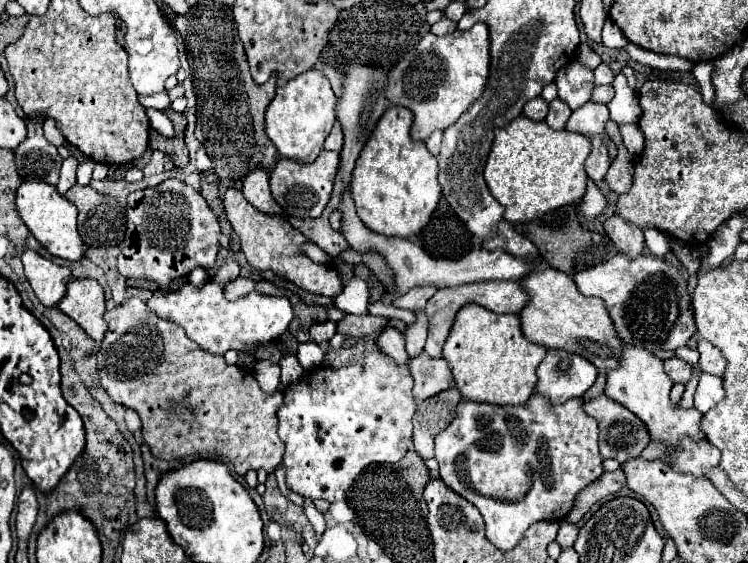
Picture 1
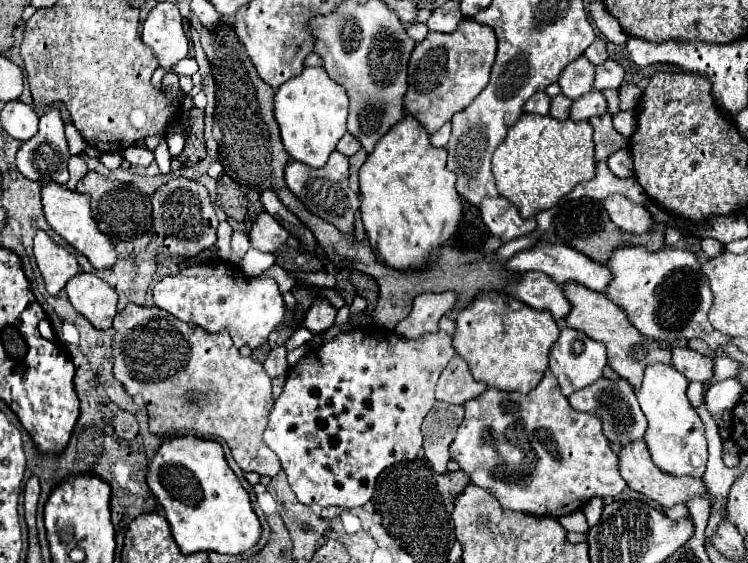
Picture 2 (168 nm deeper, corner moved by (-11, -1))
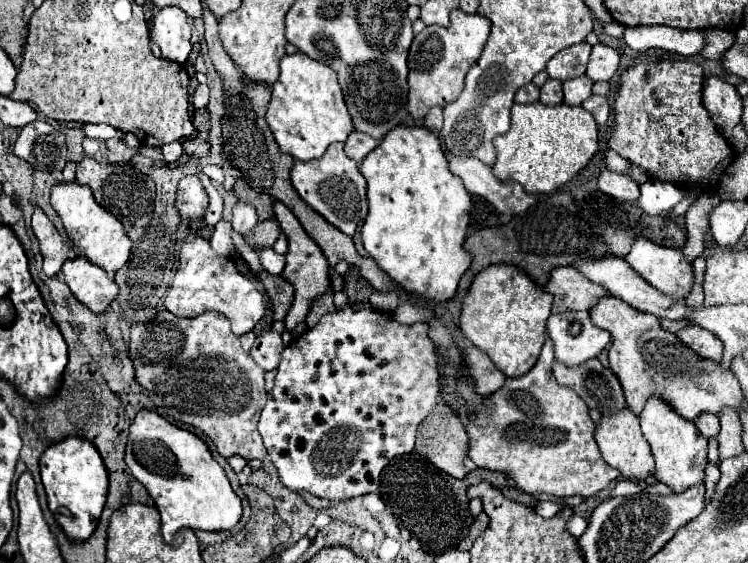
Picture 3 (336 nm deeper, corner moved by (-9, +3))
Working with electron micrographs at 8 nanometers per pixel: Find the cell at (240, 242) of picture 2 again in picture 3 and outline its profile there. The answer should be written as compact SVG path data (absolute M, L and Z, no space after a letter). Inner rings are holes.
M238 200L238 202L234 204L232 214L234 214L234 218L232 218L232 228L234 228L238 234L242 234L242 236L248 234L248 232L256 226L256 222L258 222L256 208L254 208L252 204L248 204L248 202L242 202L242 200Z

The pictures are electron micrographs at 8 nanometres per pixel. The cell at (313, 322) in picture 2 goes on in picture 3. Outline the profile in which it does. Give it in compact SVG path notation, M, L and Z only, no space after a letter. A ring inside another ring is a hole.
M274 202L274 212L276 212L276 220L282 228L282 232L286 234L288 238L288 254L286 254L286 268L282 272L282 276L294 286L296 290L296 298L294 298L294 304L290 308L290 312L286 314L284 318L284 326L286 330L292 330L298 322L304 322L306 320L306 314L312 306L312 302L330 288L330 278L328 278L328 262L326 258L322 256L322 250L316 246L316 242L304 232L302 224L298 222L298 218L282 204L282 202Z

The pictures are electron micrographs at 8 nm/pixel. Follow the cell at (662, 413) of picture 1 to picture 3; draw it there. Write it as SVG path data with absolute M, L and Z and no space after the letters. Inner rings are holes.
M650 398L640 414L640 424L654 456L654 476L658 482L666 484L674 492L682 492L688 486L703 483L708 463L708 440L698 434L698 428L692 422L676 414L670 406L666 406L664 400Z

